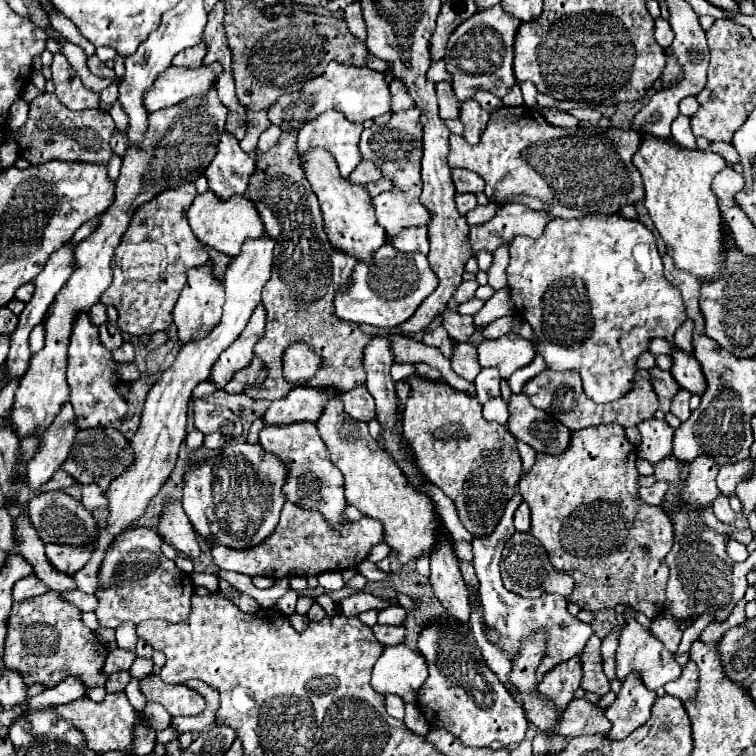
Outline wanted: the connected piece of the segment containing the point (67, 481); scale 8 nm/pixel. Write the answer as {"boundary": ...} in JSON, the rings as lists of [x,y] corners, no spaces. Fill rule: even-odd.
{"boundary":[[[57,470],[57,472],[53,474],[53,478],[51,478],[49,482],[45,482],[45,486],[41,486],[39,490],[41,490],[41,492],[49,492],[49,490],[65,490],[65,488],[69,488],[73,482],[75,482],[75,480],[73,480],[69,474],[65,474],[63,470]]]}

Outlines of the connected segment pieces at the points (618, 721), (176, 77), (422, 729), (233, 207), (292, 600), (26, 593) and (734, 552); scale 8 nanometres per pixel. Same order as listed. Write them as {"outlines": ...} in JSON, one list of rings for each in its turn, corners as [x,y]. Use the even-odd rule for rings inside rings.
{"outlines":[[[[631,672],[625,678],[623,688],[617,694],[617,700],[605,710],[605,716],[613,724],[609,736],[615,740],[627,738],[635,728],[645,724],[651,716],[651,706],[657,694],[645,688],[643,680],[637,676],[639,676],[637,672]]],[[[219,62],[211,66],[203,64],[199,68],[171,66],[155,80],[153,88],[145,94],[147,112],[179,104],[181,100],[191,96],[207,96],[209,90],[215,88],[215,82],[221,72],[223,66]]],[[[405,704],[405,726],[407,726],[407,730],[409,732],[413,732],[413,734],[419,734],[419,736],[425,736],[427,732],[429,732],[429,724],[425,722],[425,718],[423,718],[423,714],[421,714],[421,710],[419,710],[419,706],[417,704]]],[[[207,190],[205,194],[199,194],[195,198],[195,202],[191,204],[191,208],[187,210],[187,220],[193,228],[193,234],[203,244],[207,244],[227,256],[241,254],[241,246],[247,238],[261,238],[265,234],[257,208],[251,204],[251,200],[247,200],[245,196],[239,196],[239,194],[231,196],[227,200],[221,200],[221,198],[217,198],[217,194]]],[[[287,592],[285,596],[281,596],[281,598],[277,600],[275,608],[277,608],[279,612],[283,612],[285,616],[291,616],[291,614],[295,614],[295,604],[297,604],[297,594],[295,594],[295,592]]],[[[29,574],[29,576],[25,576],[25,578],[15,582],[15,586],[13,586],[13,600],[33,598],[33,596],[41,596],[45,592],[49,592],[49,588],[35,574]]],[[[731,540],[731,542],[727,544],[727,554],[729,554],[731,560],[735,560],[735,562],[745,562],[747,556],[749,556],[745,544],[741,544],[741,542],[737,542],[737,540]]]]}

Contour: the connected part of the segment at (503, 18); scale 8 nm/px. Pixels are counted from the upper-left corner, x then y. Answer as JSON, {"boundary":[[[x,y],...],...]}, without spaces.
{"boundary":[[[499,4],[473,14],[461,22],[449,36],[445,50],[447,72],[453,76],[453,92],[459,102],[465,102],[477,94],[477,90],[493,92],[495,96],[505,96],[515,84],[513,76],[513,38],[517,32],[517,18],[507,14]]]}

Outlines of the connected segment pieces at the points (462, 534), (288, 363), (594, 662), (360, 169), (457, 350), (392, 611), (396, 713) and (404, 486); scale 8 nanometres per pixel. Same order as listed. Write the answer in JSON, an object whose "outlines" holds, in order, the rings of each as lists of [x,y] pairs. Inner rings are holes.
{"outlines":[[[[427,484],[425,490],[427,490],[427,494],[429,494],[433,500],[437,500],[439,512],[441,512],[441,516],[443,516],[443,522],[445,522],[449,534],[453,534],[453,540],[457,540],[457,542],[459,542],[459,540],[471,542],[473,536],[465,530],[465,526],[461,526],[459,512],[457,512],[453,500],[451,500],[449,496],[445,496],[441,490],[437,490],[437,486],[433,486],[433,484]]],[[[293,342],[283,352],[283,376],[287,382],[297,382],[301,378],[315,376],[321,370],[323,358],[313,354],[305,342]]],[[[591,636],[585,652],[583,652],[583,682],[581,688],[587,692],[597,692],[597,694],[607,694],[609,688],[609,680],[603,674],[603,666],[601,666],[601,638]]],[[[361,162],[353,172],[351,176],[355,184],[367,184],[371,180],[379,180],[381,178],[381,172],[377,172],[377,166],[373,166],[373,162]]],[[[461,342],[453,348],[453,356],[451,356],[451,366],[453,370],[465,378],[465,380],[475,380],[475,376],[479,374],[481,366],[477,362],[477,350],[473,344],[467,344],[467,342]]],[[[391,606],[379,612],[379,624],[401,624],[405,618],[405,610],[401,606]]],[[[387,696],[387,714],[397,718],[397,720],[403,720],[403,700],[399,696]]],[[[329,396],[329,402],[317,420],[317,430],[331,452],[331,462],[345,476],[347,504],[359,508],[365,516],[373,516],[383,522],[385,544],[399,552],[399,562],[405,564],[411,558],[431,552],[437,542],[437,520],[431,500],[409,488],[401,468],[381,448],[381,444],[369,436],[367,424],[353,420],[345,412],[341,396]]]]}

